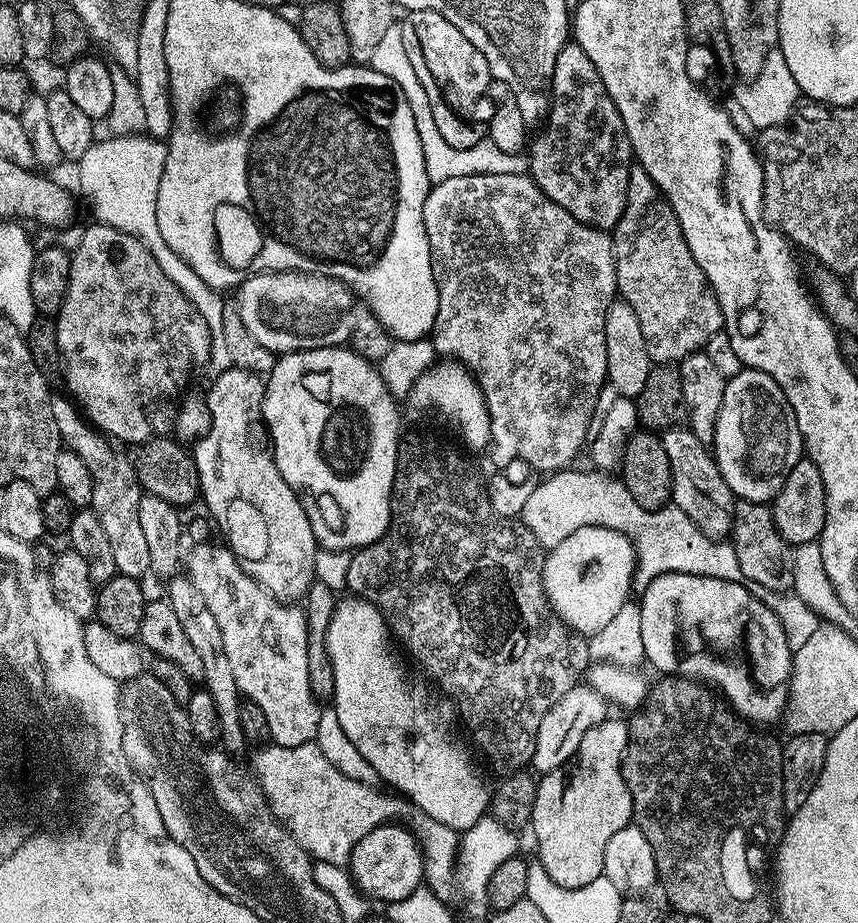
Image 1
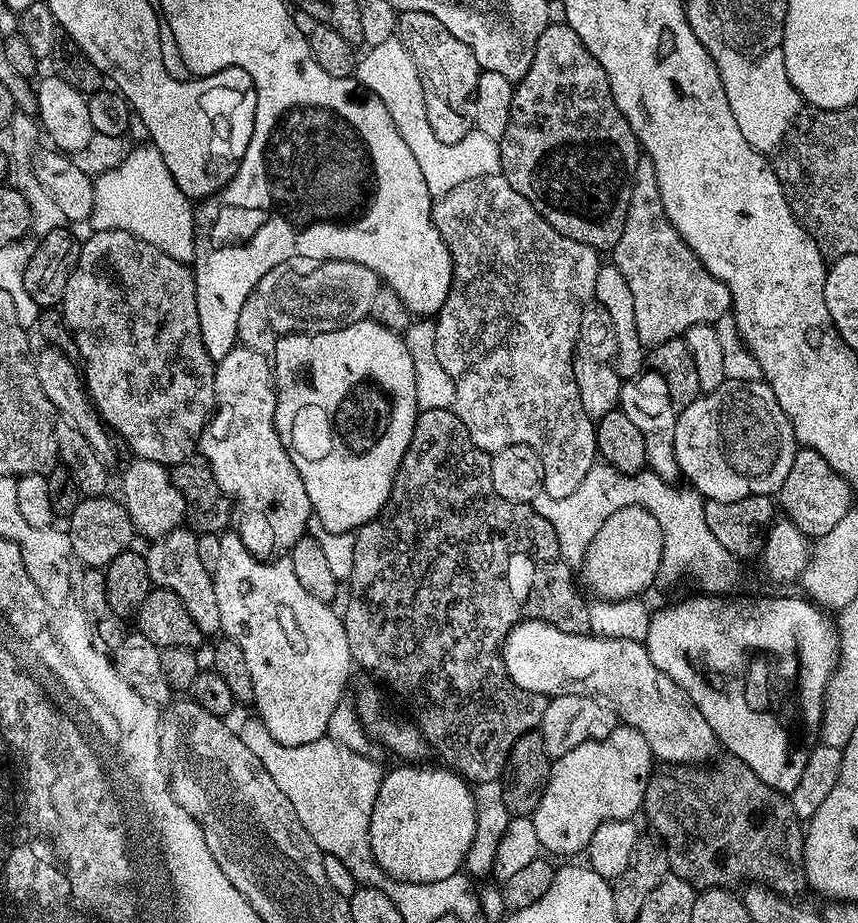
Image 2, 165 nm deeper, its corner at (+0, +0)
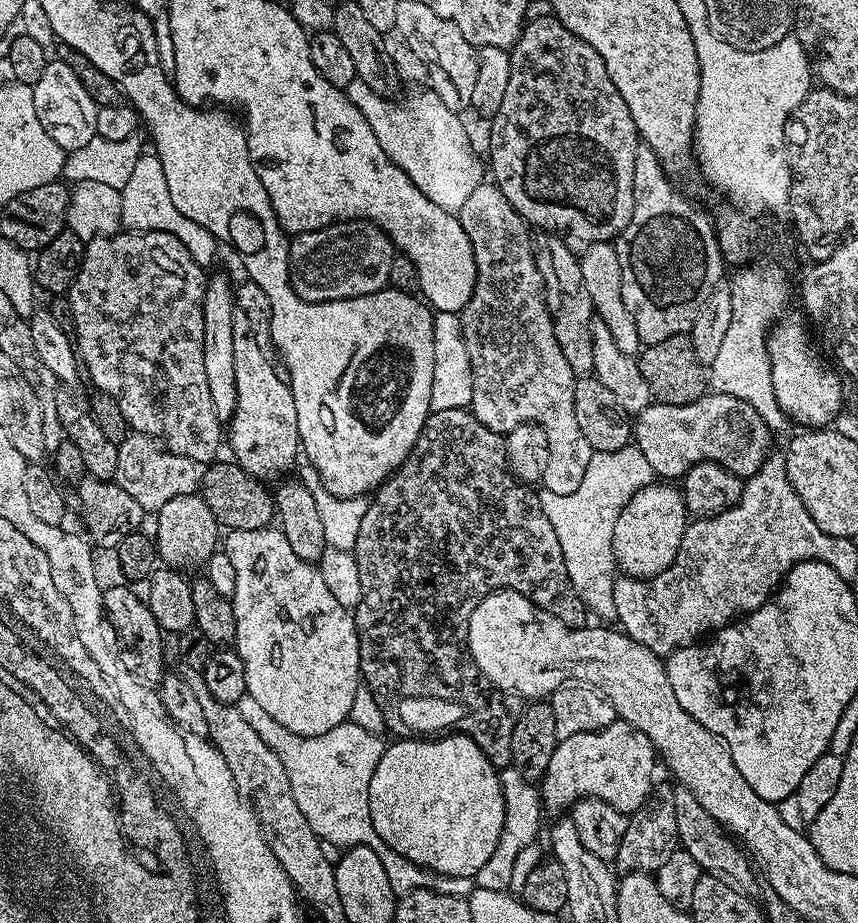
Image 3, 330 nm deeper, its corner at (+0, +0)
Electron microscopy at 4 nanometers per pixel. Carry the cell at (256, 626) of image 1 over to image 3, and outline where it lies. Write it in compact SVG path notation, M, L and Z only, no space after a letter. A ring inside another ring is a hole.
M269 526L256 530L238 529L229 531L223 537L222 550L230 558L231 564L234 565L234 594L230 597L234 606L234 622L236 623L234 647L246 666L247 695L255 698L258 706L262 706L262 710L266 710L266 714L270 714L270 718L274 718L274 722L278 722L278 726L286 726L286 730L290 730L299 736L326 734L326 730L334 730L334 726L345 723L350 714L350 706L354 706L354 694L362 686L360 643L358 642L353 613L340 605L334 598L334 594L330 594L326 582L322 582L319 567L307 560L300 560L298 554L294 554L290 542L286 542L286 538L280 532L279 527Z

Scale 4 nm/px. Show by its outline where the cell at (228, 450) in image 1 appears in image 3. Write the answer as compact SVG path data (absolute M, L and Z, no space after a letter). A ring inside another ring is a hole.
M239 310L233 311L232 322L234 324L234 382L238 384L238 400L234 406L234 414L232 419L226 424L226 444L232 447L231 459L244 468L251 476L255 476L261 482L268 482L271 476L275 478L283 477L294 465L297 463L296 452L298 456L298 449L300 448L300 435L298 434L298 409L294 407L294 394L292 393L289 381L283 375L276 373L276 368L271 363L273 362L269 356L262 354L262 350L258 350L258 341L254 339L254 330L250 330L250 321L246 319L246 314L242 314Z

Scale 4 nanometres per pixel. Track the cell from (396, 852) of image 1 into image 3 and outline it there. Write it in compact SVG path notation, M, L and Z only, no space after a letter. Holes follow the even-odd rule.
M444 734L439 738L408 738L412 740L400 740L397 744L389 743L384 749L382 758L374 770L374 778L370 778L370 822L374 822L374 830L378 830L378 838L390 846L402 858L406 858L410 863L418 865L436 875L446 876L469 876L475 878L478 870L490 859L490 854L494 854L494 846L498 844L498 838L502 832L502 818L504 817L504 803L502 802L502 786L500 785L500 772L482 754L482 750L475 744L469 736L459 734Z

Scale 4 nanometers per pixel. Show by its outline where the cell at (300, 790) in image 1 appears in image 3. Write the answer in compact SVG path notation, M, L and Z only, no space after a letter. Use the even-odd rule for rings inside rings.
M244 695L235 706L242 714L242 718L246 718L246 722L250 722L250 726L254 728L258 738L262 738L262 742L266 742L266 746L270 746L270 750L274 750L274 754L278 754L278 758L286 770L286 778L290 782L294 802L298 802L298 810L302 810L306 822L310 822L310 830L314 830L316 836L321 840L333 843L339 850L347 850L359 844L370 846L370 850L374 850L374 854L378 854L378 858L382 858L382 866L390 878L391 887L394 884L403 885L407 881L406 879L409 880L409 885L416 886L418 884L425 869L402 858L402 854L390 850L390 846L386 846L386 842L382 842L382 838L378 838L378 830L374 830L374 822L370 822L370 778L374 778L374 770L386 747L385 741L380 741L381 737L377 733L367 732L362 730L362 726L354 726L350 722L345 722L334 726L334 730L326 730L326 734L299 736L286 730L286 726L278 726L278 722L274 722L274 718L270 718L270 714L266 714L266 710L262 710L262 706L258 706L257 700L252 696Z

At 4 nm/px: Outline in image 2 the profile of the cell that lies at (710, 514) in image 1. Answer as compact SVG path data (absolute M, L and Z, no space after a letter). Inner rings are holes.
M645 370L633 380L626 380L620 386L619 411L634 422L642 438L646 438L646 458L648 468L657 472L663 480L676 482L681 479L680 467L674 458L674 426L676 425L677 409L670 398L670 390L666 390L666 378L662 374Z

